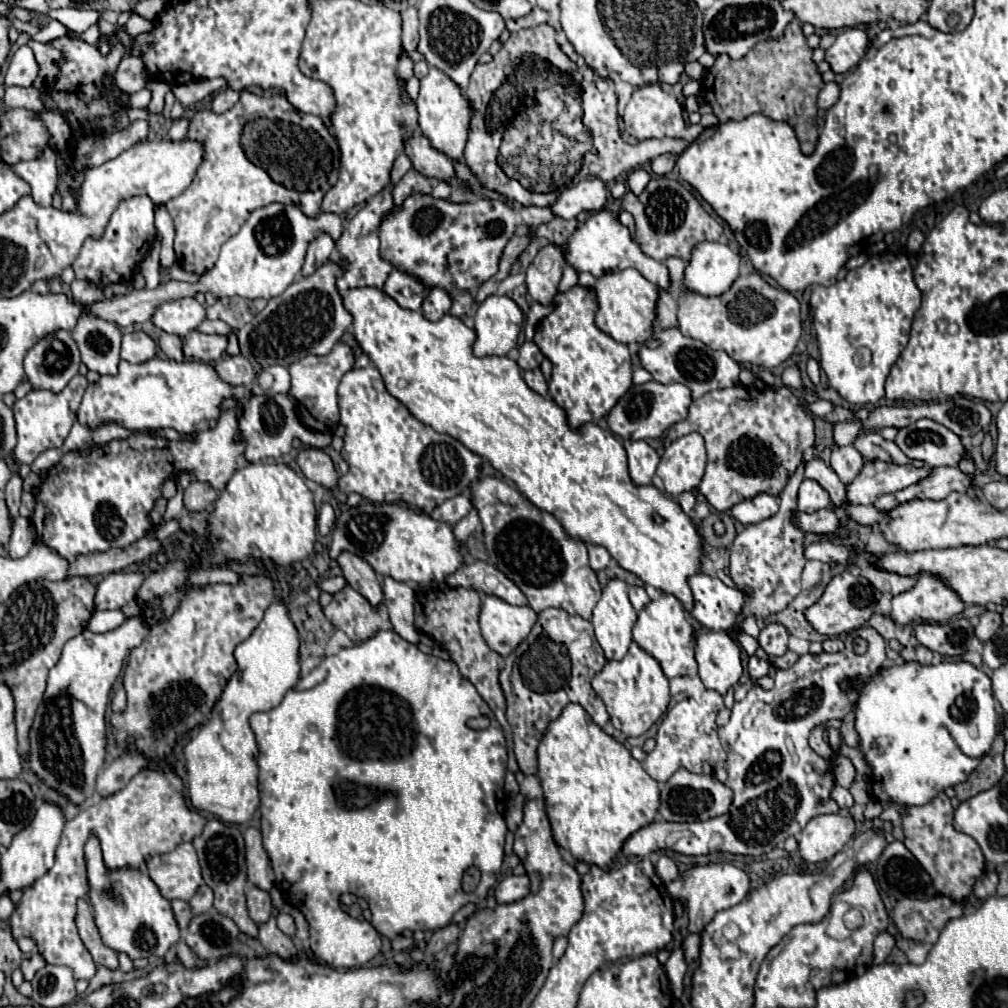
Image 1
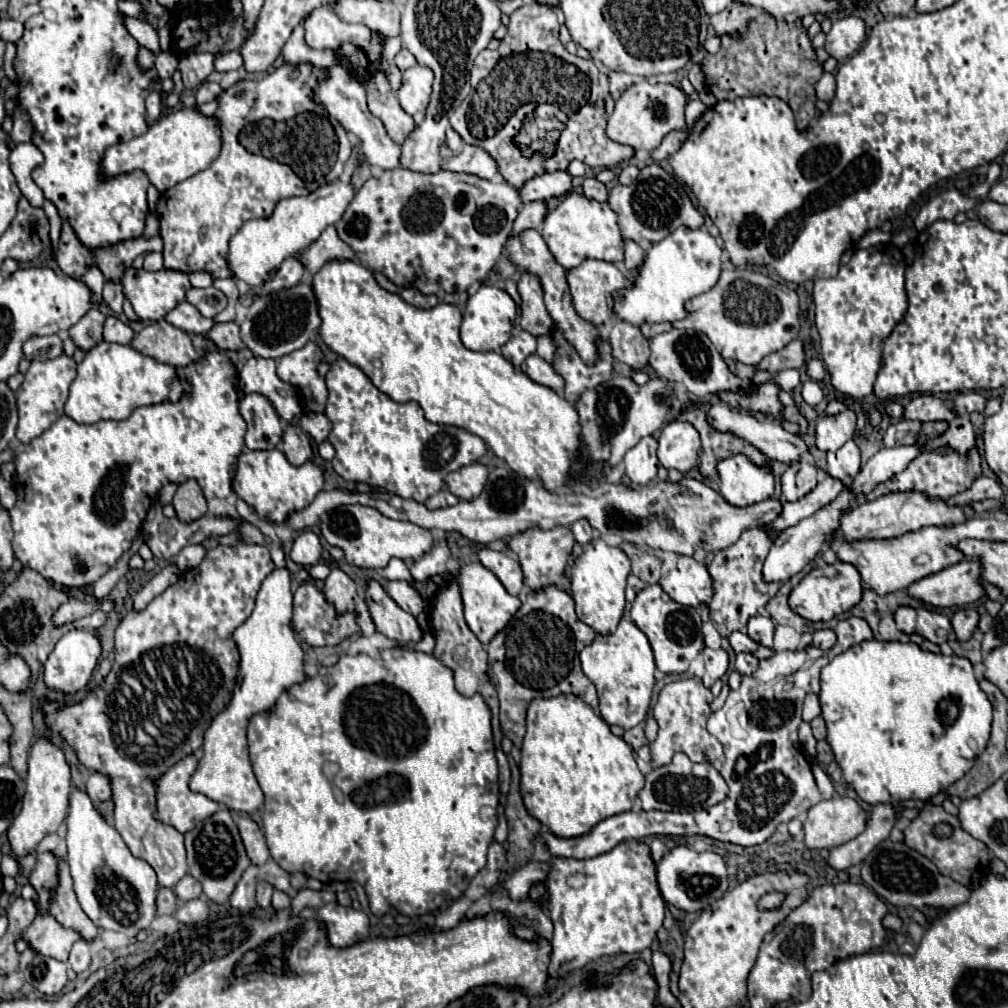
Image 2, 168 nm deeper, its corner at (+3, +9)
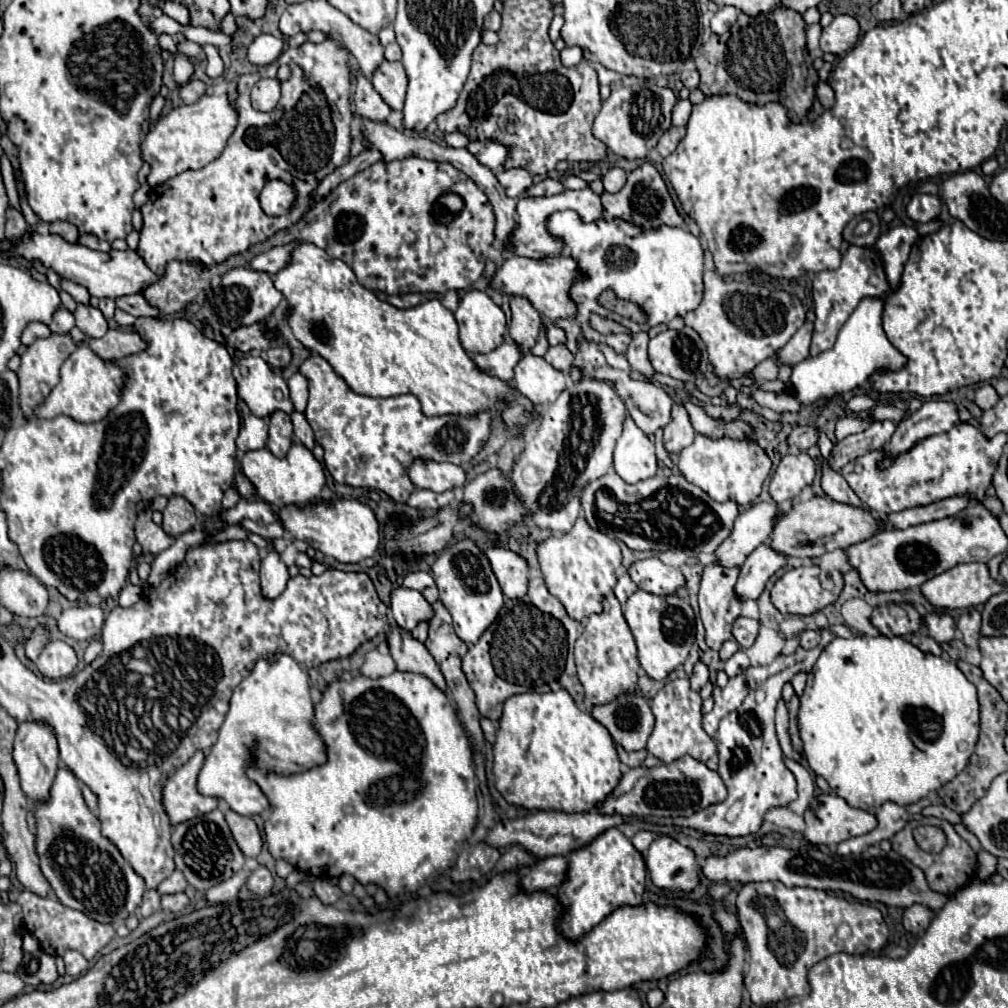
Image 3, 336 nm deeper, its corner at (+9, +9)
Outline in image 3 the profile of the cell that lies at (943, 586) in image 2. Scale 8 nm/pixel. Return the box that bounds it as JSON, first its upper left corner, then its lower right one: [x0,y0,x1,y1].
[921,562,1003,608]

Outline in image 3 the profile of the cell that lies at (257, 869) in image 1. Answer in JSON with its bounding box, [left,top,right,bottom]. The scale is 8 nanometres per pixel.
[225,810,263,858]

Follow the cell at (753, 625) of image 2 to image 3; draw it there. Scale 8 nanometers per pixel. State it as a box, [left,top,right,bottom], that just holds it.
[733,618,759,648]

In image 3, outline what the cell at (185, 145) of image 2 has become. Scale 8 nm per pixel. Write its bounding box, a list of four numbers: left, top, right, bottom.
[141,94,237,188]

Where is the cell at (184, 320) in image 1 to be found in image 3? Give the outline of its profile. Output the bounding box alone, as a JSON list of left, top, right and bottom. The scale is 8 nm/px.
[15,234,159,300]

